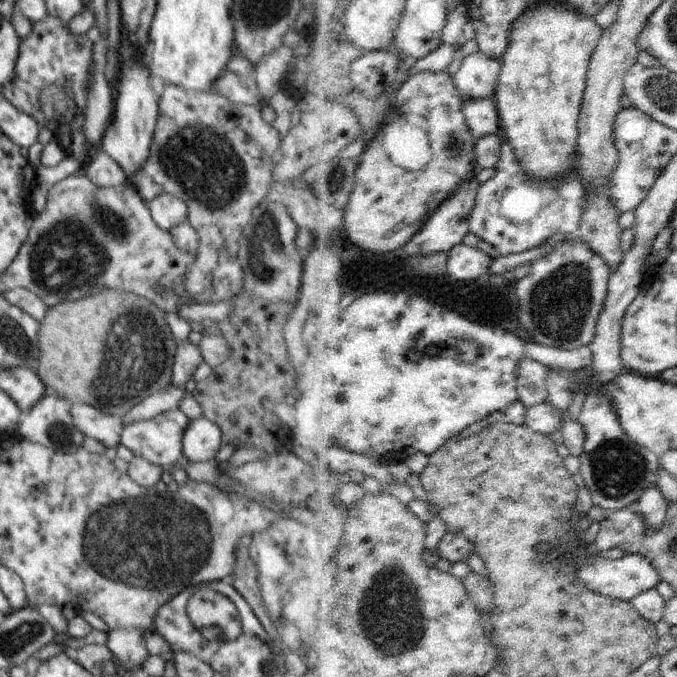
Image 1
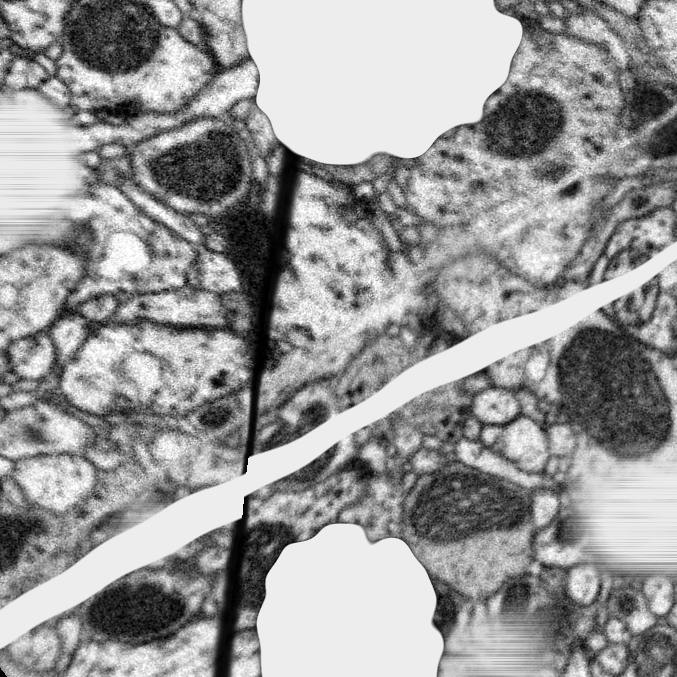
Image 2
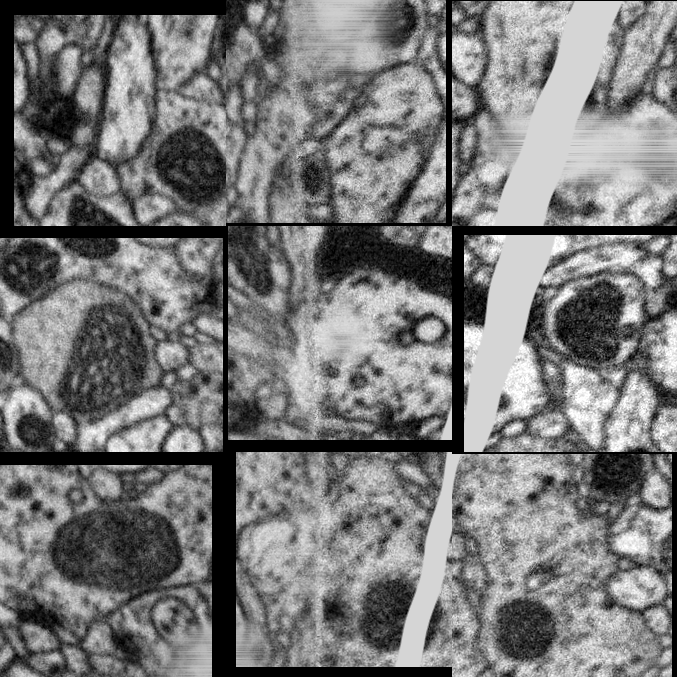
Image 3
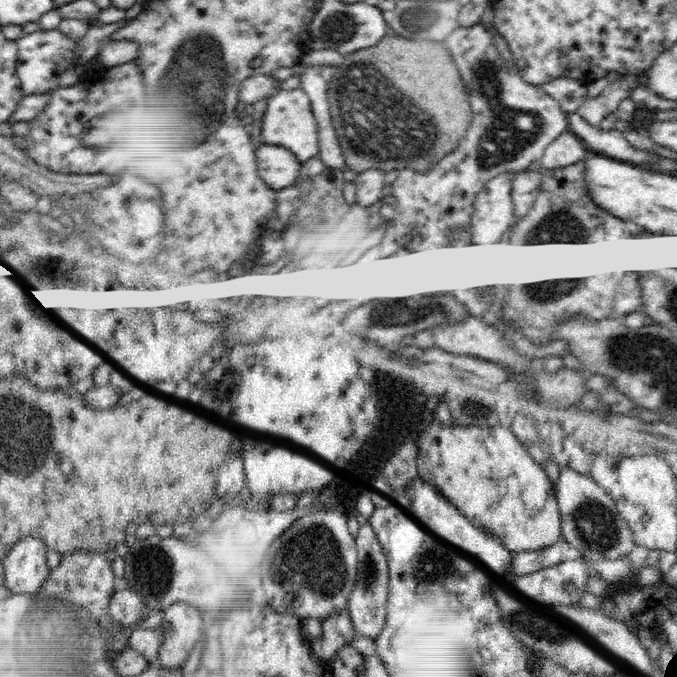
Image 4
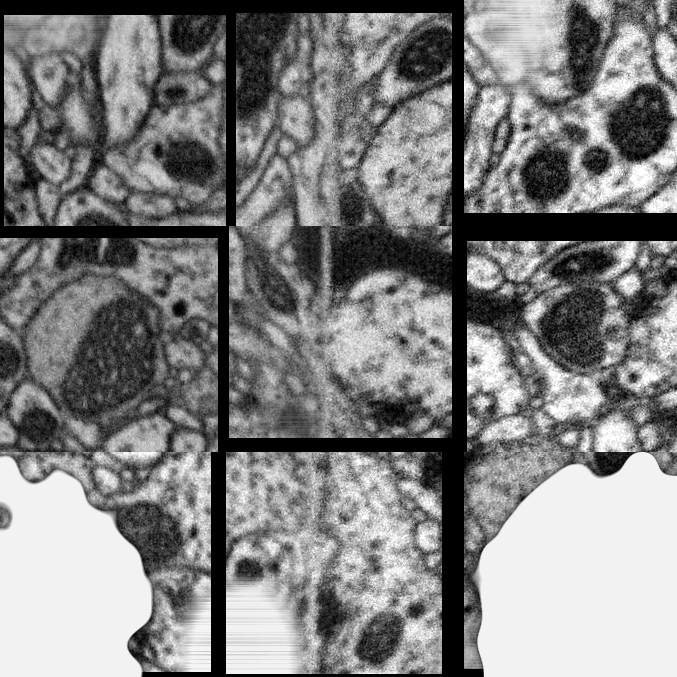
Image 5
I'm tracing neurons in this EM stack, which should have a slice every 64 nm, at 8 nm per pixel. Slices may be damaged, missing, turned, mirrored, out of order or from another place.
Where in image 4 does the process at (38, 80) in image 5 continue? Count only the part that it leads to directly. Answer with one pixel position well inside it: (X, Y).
(676, 136)

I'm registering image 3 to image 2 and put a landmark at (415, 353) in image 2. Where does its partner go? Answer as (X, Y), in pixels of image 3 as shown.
(251, 389)

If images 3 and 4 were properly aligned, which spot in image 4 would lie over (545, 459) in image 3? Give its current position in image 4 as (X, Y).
(181, 497)

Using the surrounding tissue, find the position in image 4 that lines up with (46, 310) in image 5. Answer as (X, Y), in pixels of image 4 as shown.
(454, 69)

